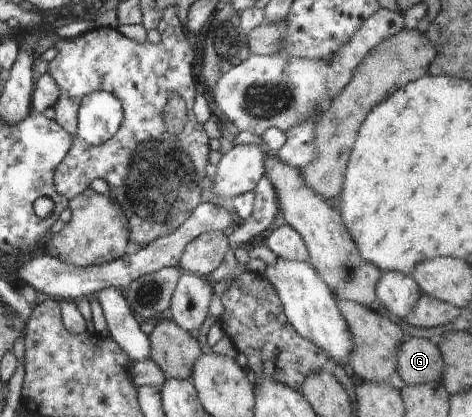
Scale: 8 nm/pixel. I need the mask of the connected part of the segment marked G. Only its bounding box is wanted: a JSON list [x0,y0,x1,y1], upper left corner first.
[397,336,444,384]

